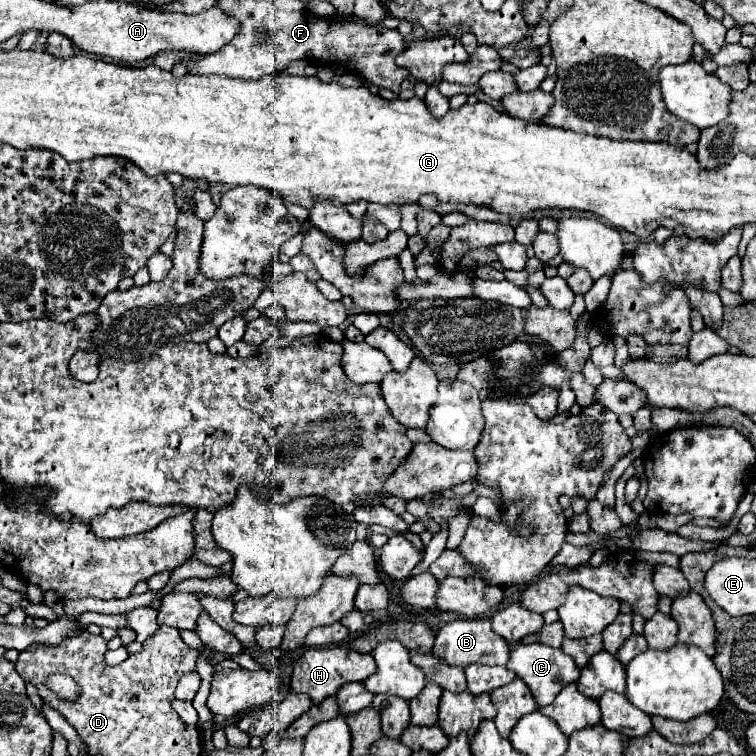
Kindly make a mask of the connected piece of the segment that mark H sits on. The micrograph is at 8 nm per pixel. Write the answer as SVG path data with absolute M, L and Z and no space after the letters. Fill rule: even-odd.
M332 646L332 648L310 648L294 666L292 674L292 690L296 694L306 694L312 698L314 704L320 704L324 698L334 696L340 686L348 682L364 682L368 676L376 672L376 662L372 654L358 654L346 646Z

